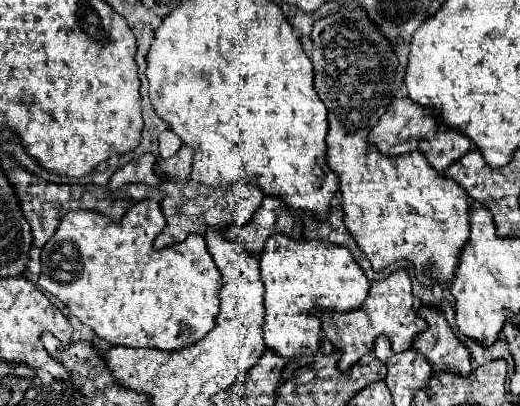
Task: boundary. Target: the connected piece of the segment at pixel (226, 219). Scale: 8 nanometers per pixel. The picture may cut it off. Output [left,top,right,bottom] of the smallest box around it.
[155,145,263,249]

